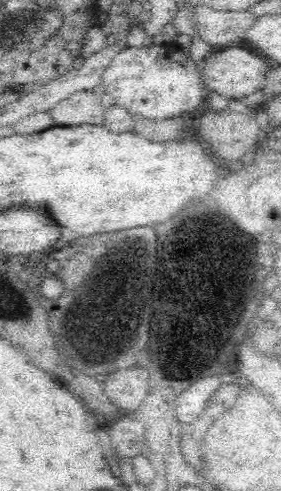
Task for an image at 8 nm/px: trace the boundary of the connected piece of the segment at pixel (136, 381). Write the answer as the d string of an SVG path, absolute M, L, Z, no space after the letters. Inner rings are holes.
M132 366L108 373L102 379L104 392L113 408L135 410L150 395L147 369Z

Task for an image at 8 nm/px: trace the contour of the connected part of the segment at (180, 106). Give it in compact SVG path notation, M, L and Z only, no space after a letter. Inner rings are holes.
M175 45L127 47L105 68L99 92L110 95L116 104L132 116L140 114L148 120L166 120L194 112L206 99L207 91L200 73L200 64L191 59L187 50Z

